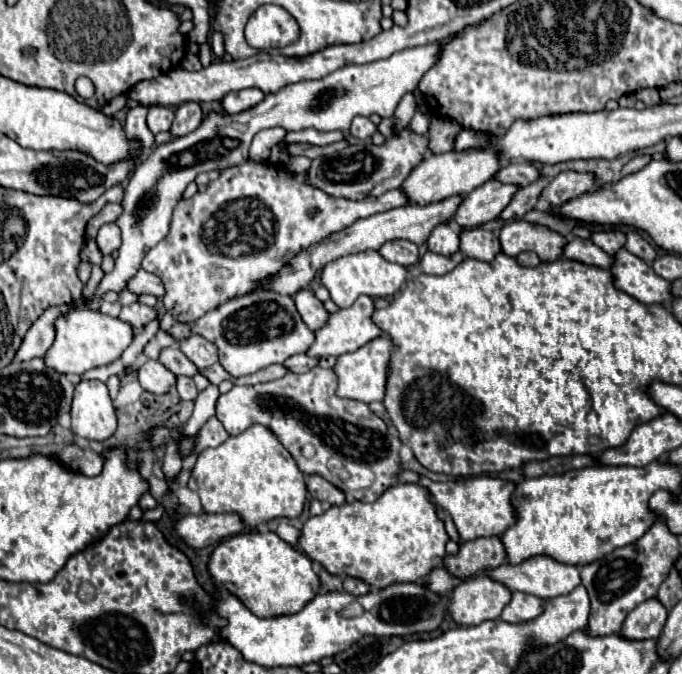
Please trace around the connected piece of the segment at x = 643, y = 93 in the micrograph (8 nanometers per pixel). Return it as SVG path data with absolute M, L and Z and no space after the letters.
M656 88L654 90L638 90L636 92L636 98L642 100L646 106L654 106L654 104L660 102L660 96L658 96L658 90Z

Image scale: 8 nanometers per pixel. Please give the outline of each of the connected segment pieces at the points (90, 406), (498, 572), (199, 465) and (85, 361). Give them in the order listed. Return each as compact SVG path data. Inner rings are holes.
M98 380L76 384L72 402L72 432L84 440L106 440L116 432L116 410L106 384Z
M534 556L528 558L526 562L512 566L512 564L502 564L494 570L488 570L486 576L490 576L492 580L502 582L504 586L508 586L512 592L526 592L526 594L534 594L540 598L552 598L552 596L564 596L568 592L572 592L572 588L580 586L580 568L572 566L572 564L560 564L558 560L550 558L550 556Z
M254 424L242 434L230 436L224 444L200 452L188 488L200 496L206 512L242 514L250 528L274 518L296 518L306 502L304 474L290 452L276 440L274 432L262 424Z
M72 310L56 320L56 340L46 352L44 360L60 374L84 374L86 370L118 360L130 346L132 338L132 326L120 318L92 310Z

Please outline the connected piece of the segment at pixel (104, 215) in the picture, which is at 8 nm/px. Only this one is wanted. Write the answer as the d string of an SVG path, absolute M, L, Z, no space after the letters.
M106 204L96 216L90 218L88 222L88 228L86 228L86 236L88 238L96 238L96 232L100 226L108 224L108 222L114 222L122 212L122 204Z

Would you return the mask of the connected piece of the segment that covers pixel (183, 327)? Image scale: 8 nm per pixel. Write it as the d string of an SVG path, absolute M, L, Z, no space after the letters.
M178 320L166 330L170 336L174 336L176 340L184 340L184 338L188 338L188 336L192 336L194 332L192 332L192 324L180 324Z

